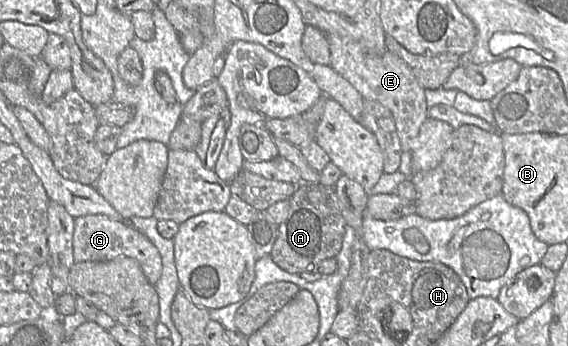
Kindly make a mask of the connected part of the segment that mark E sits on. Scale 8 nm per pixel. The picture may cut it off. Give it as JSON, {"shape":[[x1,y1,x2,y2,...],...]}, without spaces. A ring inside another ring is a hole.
{"shape":[[333,34,326,35,330,49,329,66,346,79,364,100,379,102,391,111,402,151,411,153,417,146,420,127,429,117,425,89,418,83,411,69,389,51,382,56,370,55,351,39]]}

